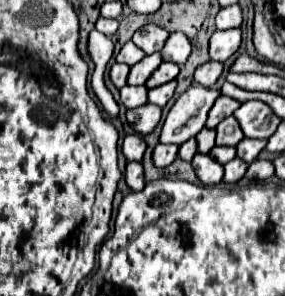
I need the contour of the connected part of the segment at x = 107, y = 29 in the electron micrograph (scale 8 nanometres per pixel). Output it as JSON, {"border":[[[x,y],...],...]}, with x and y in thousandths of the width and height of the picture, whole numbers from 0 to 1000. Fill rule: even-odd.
{"border":[[[351,57],[351,64],[337,71],[337,98],[344,98],[351,111],[393,125],[393,118],[407,111],[407,98],[414,98],[414,64],[358,64],[358,57]]]}

